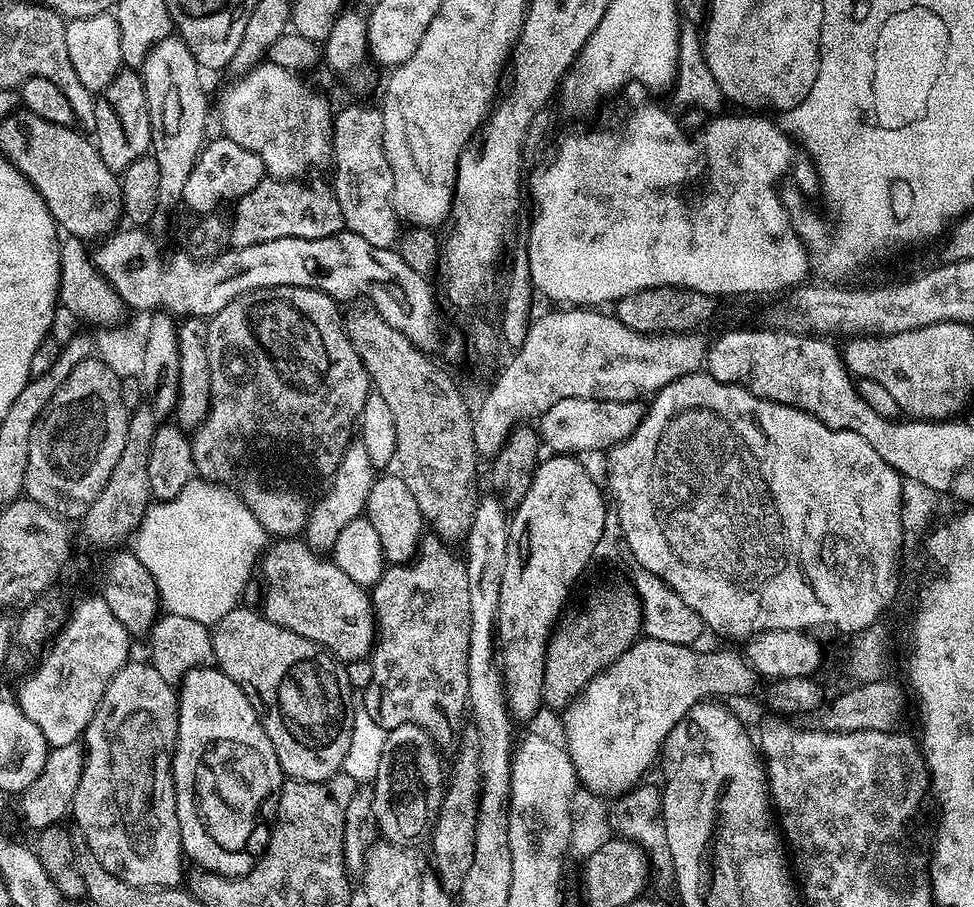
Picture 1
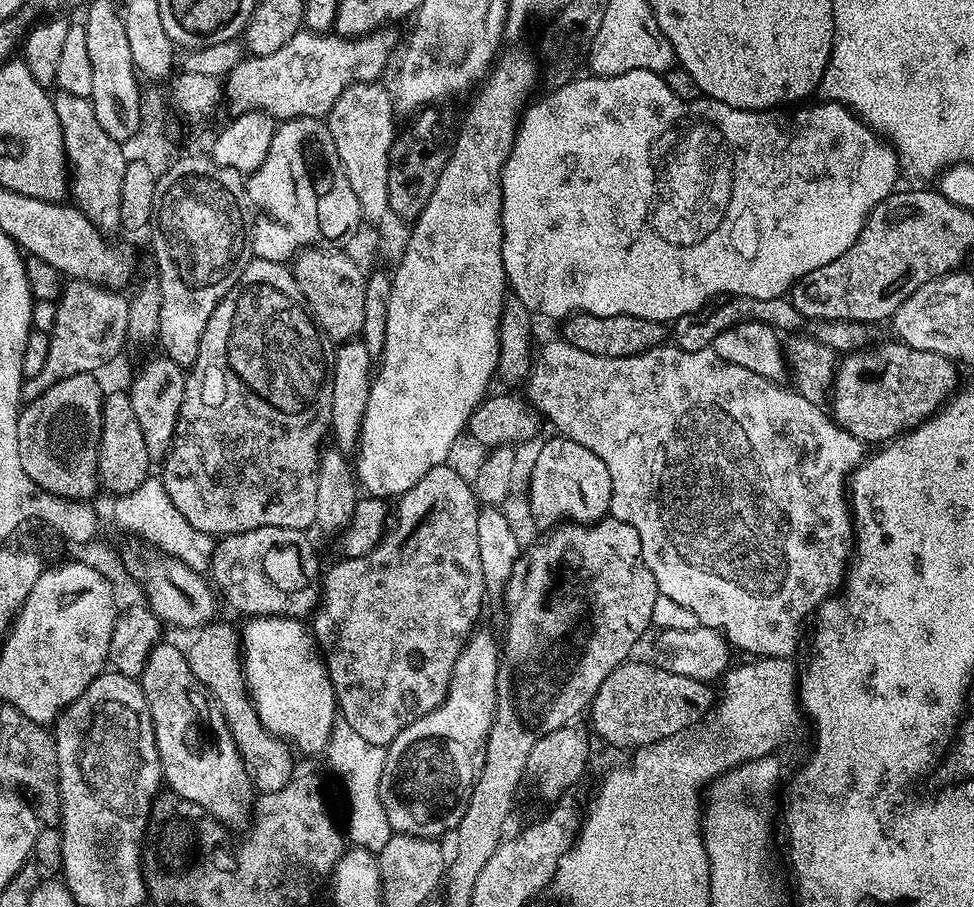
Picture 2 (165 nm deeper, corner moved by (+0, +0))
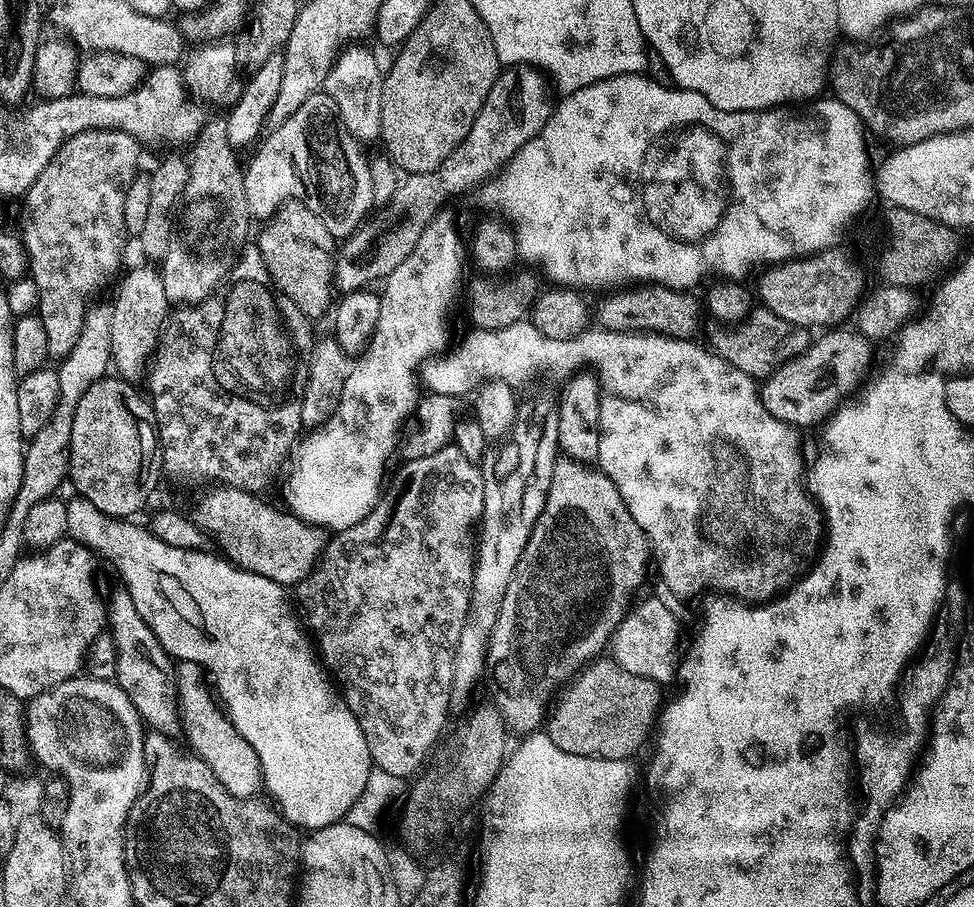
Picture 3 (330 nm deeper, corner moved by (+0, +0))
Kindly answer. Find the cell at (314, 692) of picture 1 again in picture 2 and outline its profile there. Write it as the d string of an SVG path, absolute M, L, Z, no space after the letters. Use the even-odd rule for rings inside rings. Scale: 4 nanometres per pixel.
M208 622L195 633L192 645L187 645L188 665L193 674L208 689L209 696L218 705L220 715L228 723L234 742L238 746L244 765L248 767L248 775L257 793L282 790L293 783L292 756L294 752L281 737L272 735L258 718L256 705L247 684L244 683L244 662L242 659L242 640L224 624Z

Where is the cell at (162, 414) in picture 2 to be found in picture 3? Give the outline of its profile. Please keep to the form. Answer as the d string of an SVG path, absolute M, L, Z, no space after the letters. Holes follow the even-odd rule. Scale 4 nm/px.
M132 268L119 277L115 285L116 297L112 312L107 313L110 328L111 363L115 375L129 382L140 382L147 377L150 361L155 357L160 333L170 315L166 290L159 271L150 268Z

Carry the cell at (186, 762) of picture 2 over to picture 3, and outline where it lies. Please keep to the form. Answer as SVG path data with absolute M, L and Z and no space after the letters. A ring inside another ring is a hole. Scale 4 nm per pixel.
M117 590L112 600L106 604L106 624L112 633L112 641L118 654L115 683L134 702L134 710L138 710L140 719L149 729L161 732L164 736L179 733L180 708L176 704L176 673L173 657L160 645L158 638L146 626L144 619L134 610L130 594Z

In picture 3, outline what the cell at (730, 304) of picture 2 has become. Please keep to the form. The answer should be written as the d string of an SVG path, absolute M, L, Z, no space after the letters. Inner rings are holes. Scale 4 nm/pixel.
M642 284L628 286L623 290L612 290L600 304L600 309L595 309L594 316L598 319L599 327L608 329L609 332L650 332L653 336L669 336L675 340L690 340L697 334L700 328L700 312L702 316L702 300L696 297L697 293L692 290L679 288L667 288L661 284Z

